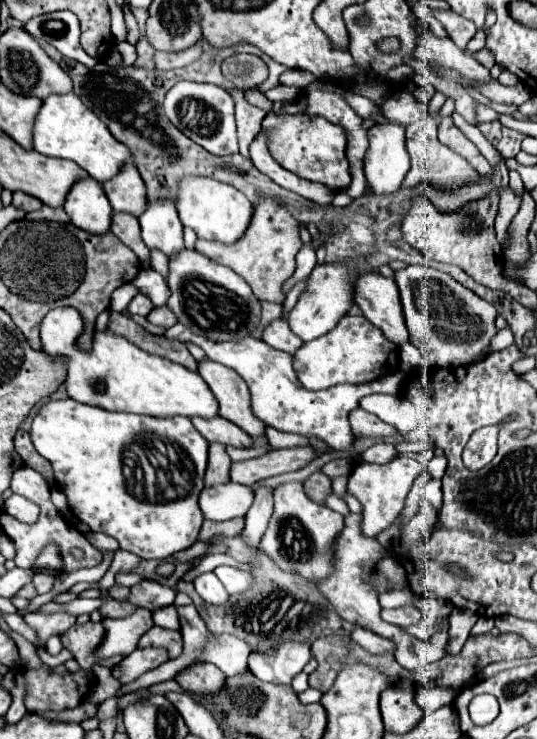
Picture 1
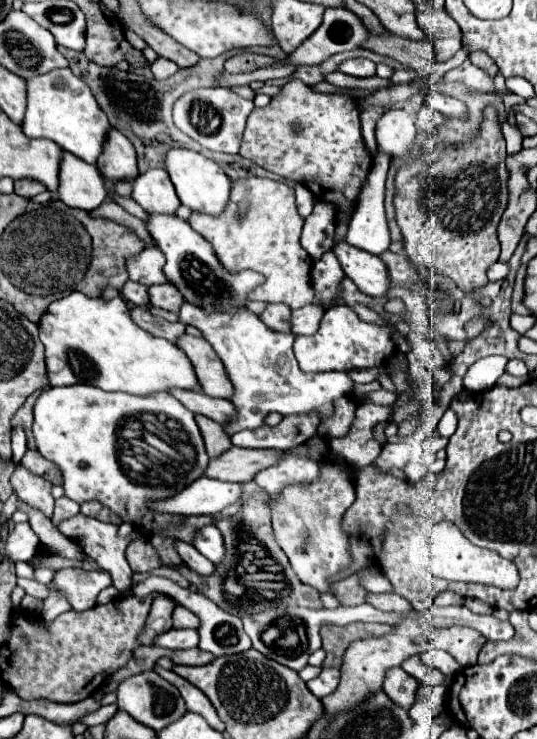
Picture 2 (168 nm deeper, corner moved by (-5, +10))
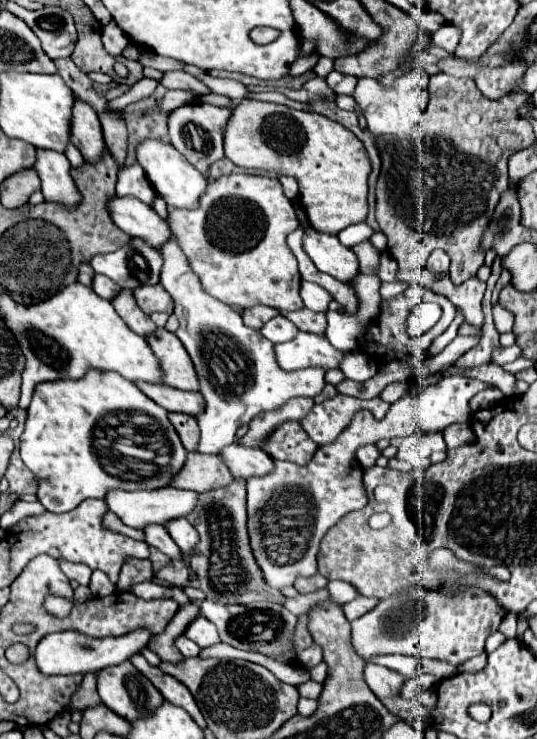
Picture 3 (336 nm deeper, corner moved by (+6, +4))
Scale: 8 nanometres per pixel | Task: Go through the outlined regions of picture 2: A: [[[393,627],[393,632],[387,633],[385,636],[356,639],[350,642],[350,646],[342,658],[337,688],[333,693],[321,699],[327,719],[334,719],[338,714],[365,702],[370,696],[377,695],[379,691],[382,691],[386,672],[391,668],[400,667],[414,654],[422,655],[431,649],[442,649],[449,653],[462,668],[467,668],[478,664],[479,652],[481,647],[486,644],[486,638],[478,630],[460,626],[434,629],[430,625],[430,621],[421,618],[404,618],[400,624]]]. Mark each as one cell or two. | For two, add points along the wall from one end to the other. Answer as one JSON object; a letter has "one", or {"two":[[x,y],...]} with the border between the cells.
{"A":"one"}

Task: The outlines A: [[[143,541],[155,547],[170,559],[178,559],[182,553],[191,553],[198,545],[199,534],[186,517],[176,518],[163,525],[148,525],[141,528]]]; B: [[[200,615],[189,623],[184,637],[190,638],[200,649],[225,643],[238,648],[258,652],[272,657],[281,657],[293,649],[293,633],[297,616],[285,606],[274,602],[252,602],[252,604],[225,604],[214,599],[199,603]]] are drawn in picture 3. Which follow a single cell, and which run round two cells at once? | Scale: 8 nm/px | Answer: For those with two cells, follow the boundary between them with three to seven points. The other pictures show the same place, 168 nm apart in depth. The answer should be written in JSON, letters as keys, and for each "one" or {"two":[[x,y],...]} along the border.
{"A":{"two":[[164,525],[173,539],[181,553]]},"B":{"two":[[200,615],[215,627],[221,642]]}}

